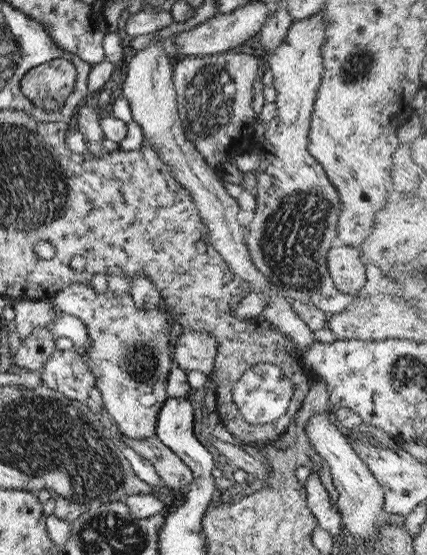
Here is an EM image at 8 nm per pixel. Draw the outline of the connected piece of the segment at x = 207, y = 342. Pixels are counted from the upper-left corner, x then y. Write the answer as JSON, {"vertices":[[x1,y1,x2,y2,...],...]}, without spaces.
{"vertices":[[184,330,171,342,170,360,186,372,197,370,206,376,215,363,216,342,210,334,200,330]]}

